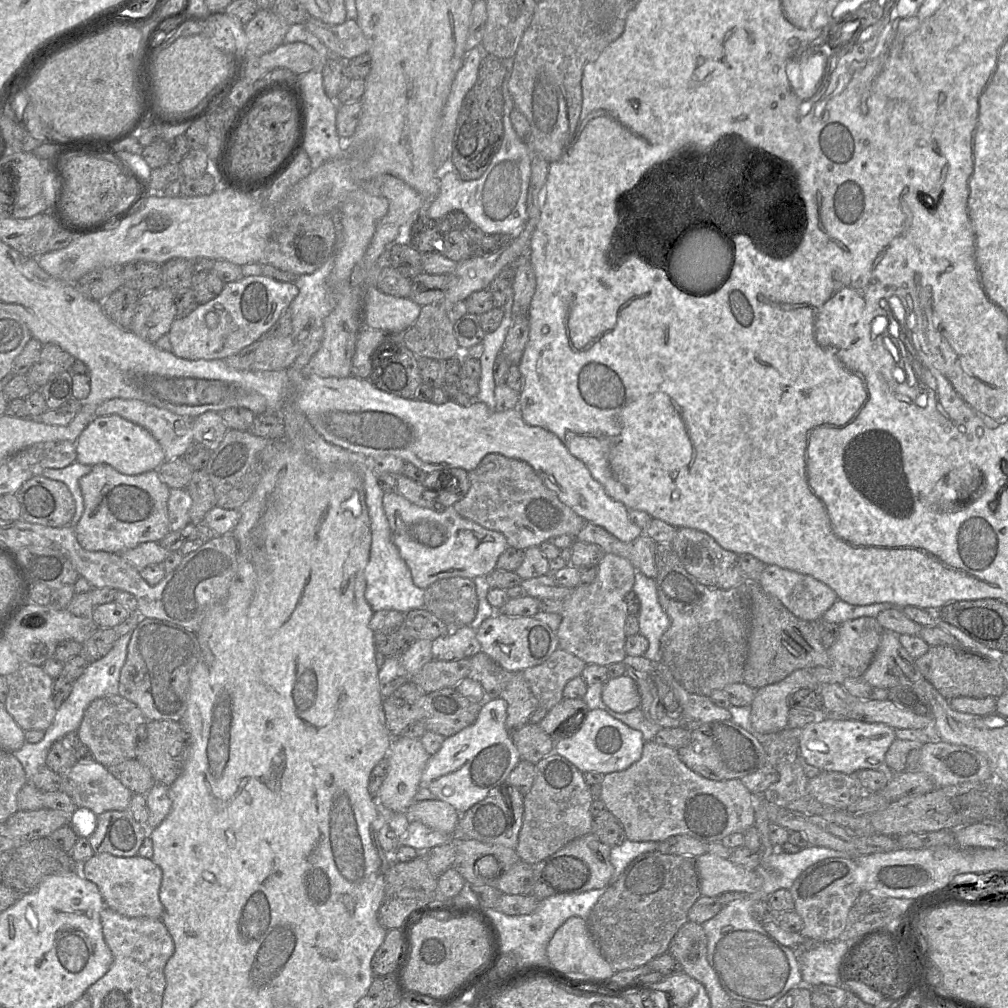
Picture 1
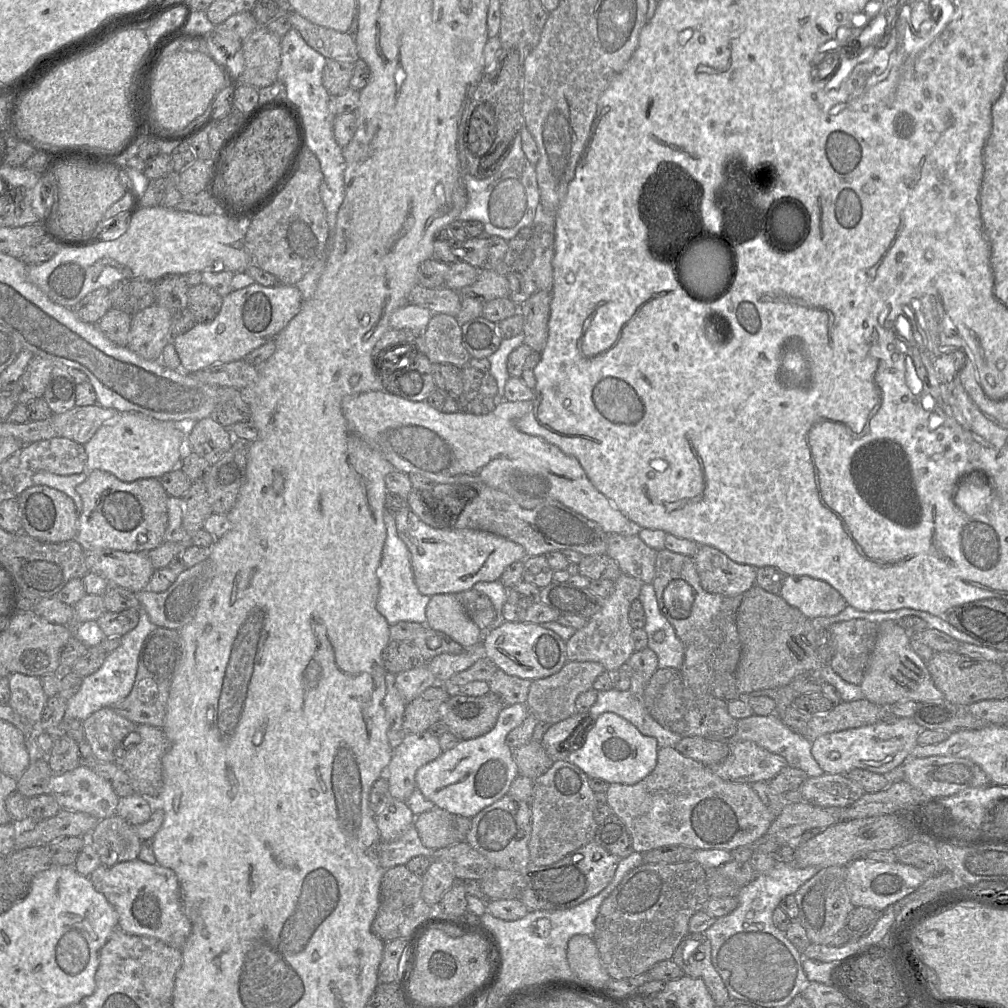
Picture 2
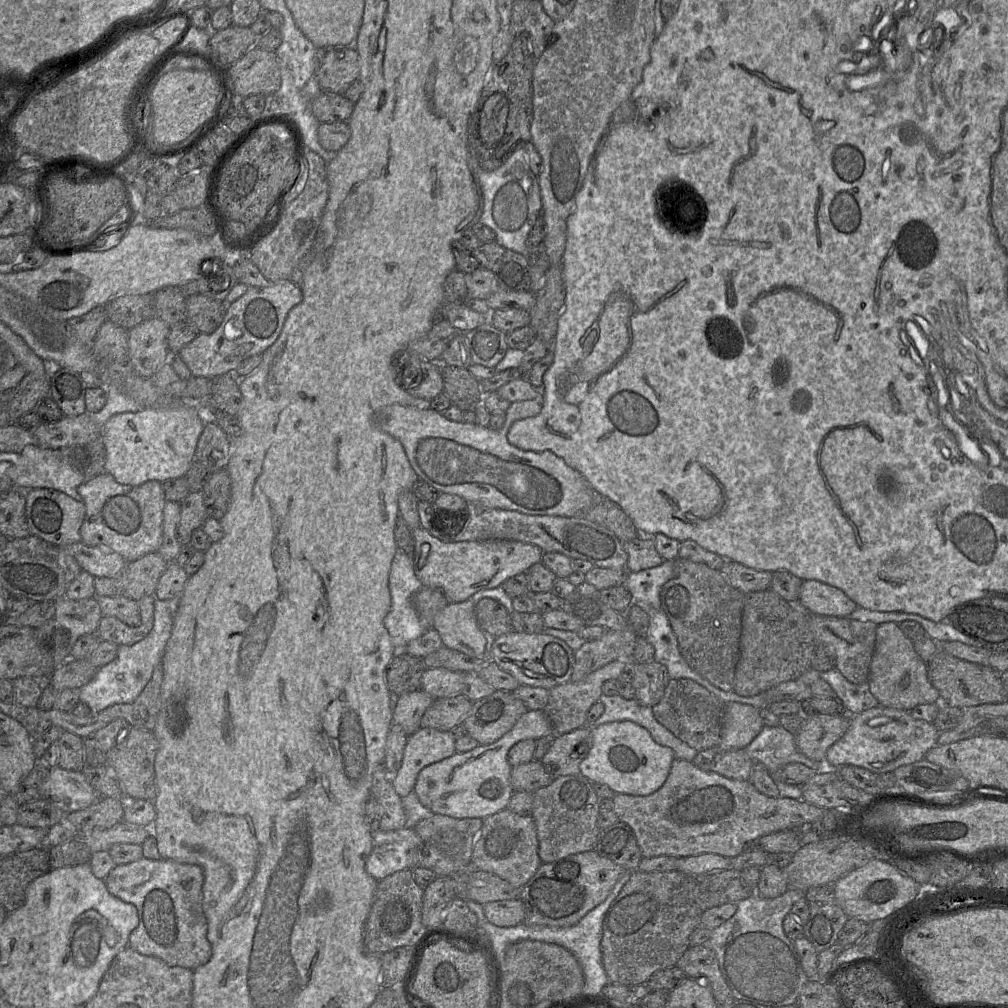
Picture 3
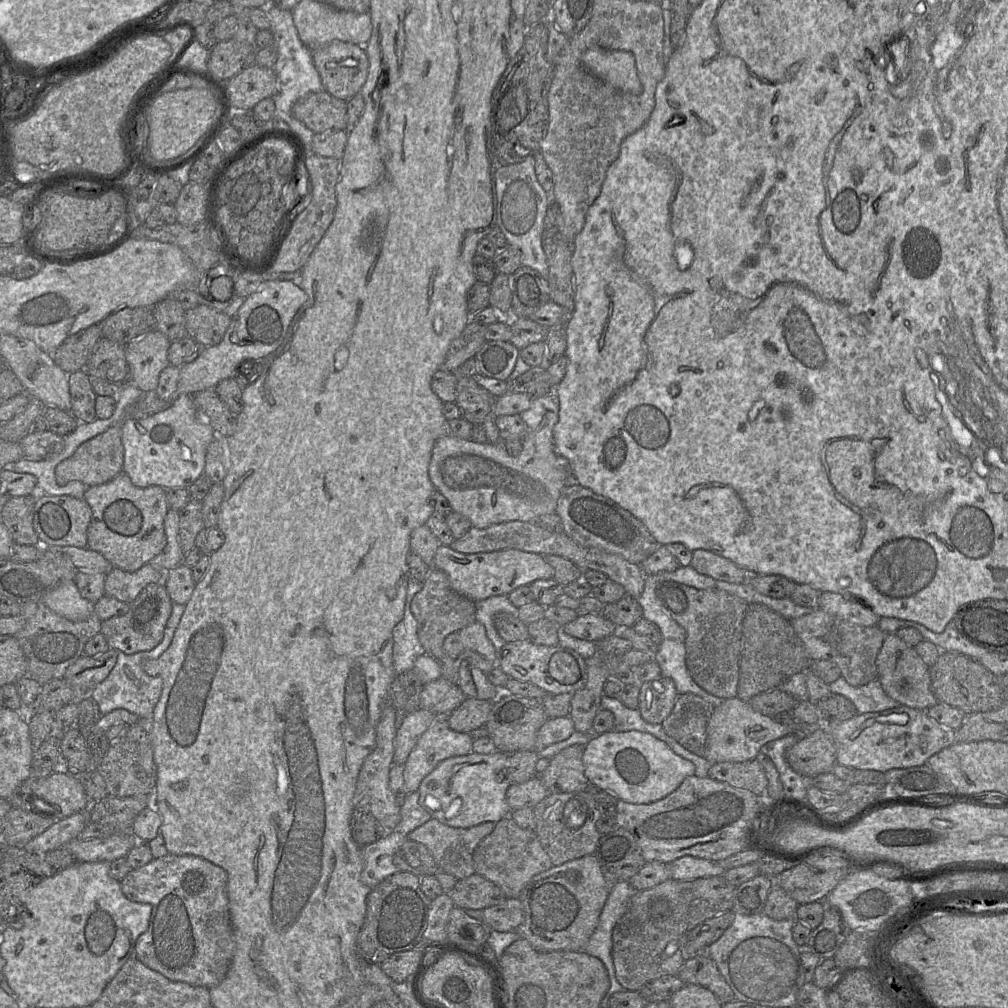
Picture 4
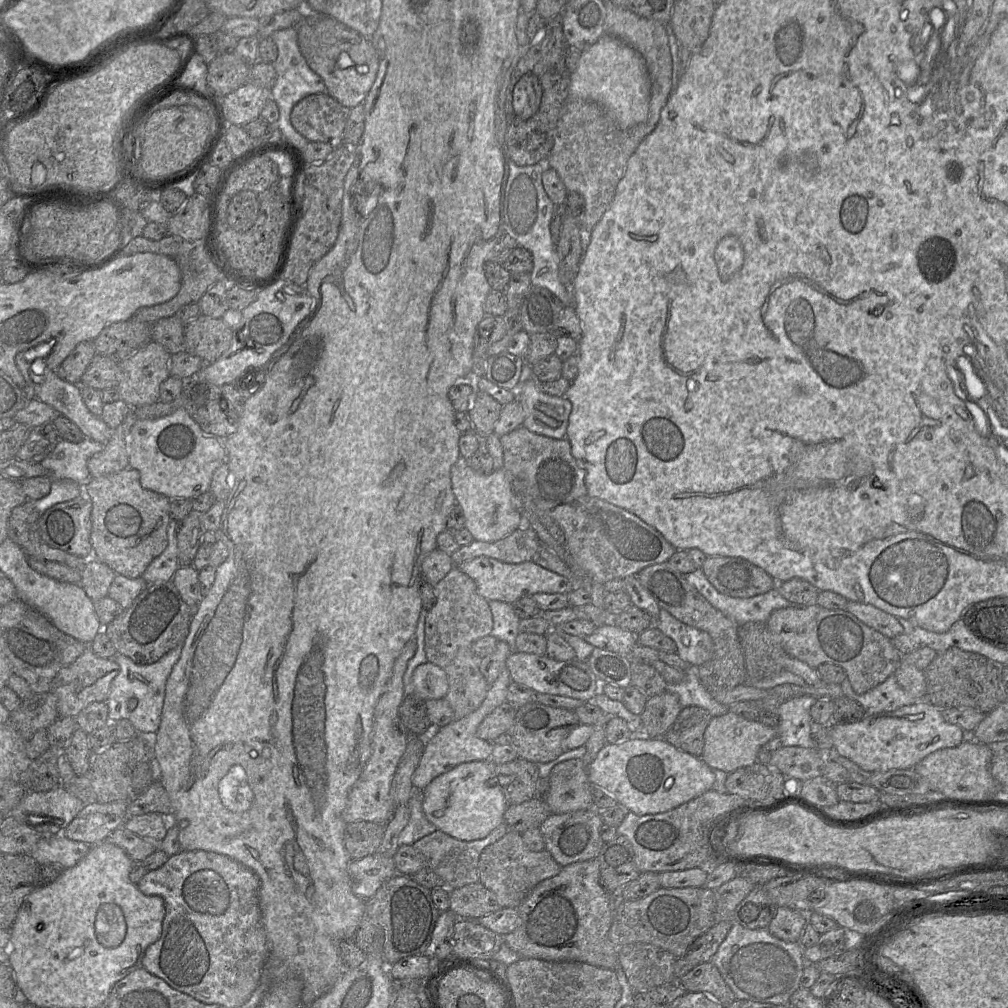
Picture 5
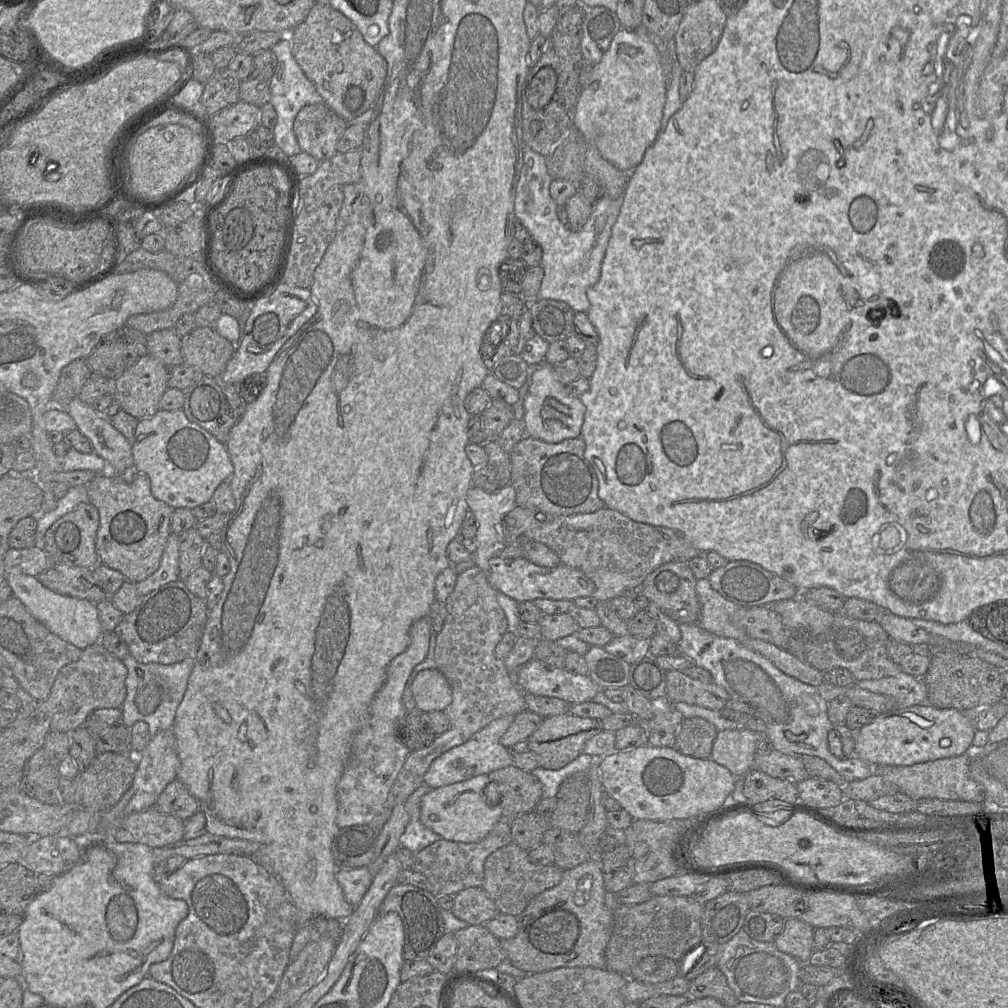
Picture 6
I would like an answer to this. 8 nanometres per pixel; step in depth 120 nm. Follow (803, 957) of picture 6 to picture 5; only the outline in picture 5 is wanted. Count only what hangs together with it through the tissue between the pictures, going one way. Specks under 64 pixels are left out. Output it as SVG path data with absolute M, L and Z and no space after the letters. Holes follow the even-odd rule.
M778 907L768 930L775 937L786 942L799 942L813 911L795 910L788 907Z

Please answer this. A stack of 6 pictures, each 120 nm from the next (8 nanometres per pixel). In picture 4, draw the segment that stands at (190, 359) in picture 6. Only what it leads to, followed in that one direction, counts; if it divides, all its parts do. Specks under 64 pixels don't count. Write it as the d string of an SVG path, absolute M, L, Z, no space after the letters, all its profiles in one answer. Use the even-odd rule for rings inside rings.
M204 304L187 310L185 316L187 336L194 339L201 347L218 345L232 319L226 312Z

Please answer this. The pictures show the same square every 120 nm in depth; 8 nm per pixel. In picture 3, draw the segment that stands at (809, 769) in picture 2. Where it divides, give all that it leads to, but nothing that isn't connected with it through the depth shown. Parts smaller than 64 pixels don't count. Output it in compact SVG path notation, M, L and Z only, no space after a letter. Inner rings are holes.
M781 725L764 726L753 741L744 748L755 763L763 764L775 779L782 797L802 799L801 786L786 784L779 780L779 771L789 763L800 763L813 769L816 774L829 772L823 762L814 761L799 751L796 736Z

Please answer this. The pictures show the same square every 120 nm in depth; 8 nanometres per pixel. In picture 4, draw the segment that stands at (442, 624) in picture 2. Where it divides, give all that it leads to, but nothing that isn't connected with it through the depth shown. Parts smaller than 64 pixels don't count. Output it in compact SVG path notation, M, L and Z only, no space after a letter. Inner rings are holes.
M477 620L457 631L463 646L461 659L477 667L485 675L498 666L499 654L488 638L485 627Z

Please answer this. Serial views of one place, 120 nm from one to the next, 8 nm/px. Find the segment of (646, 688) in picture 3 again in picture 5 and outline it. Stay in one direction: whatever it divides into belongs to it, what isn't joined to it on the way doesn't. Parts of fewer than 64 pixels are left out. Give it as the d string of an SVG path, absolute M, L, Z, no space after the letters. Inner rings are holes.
M669 690L647 698L641 714L645 736L663 738L682 708L677 695Z

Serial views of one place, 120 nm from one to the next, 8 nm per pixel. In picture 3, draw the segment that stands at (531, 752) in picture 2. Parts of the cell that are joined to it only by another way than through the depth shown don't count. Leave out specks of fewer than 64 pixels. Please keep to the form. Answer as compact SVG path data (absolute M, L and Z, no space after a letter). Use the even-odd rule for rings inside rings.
M534 759L513 767L511 772L513 791L534 793L538 789L548 786L553 779L542 762Z

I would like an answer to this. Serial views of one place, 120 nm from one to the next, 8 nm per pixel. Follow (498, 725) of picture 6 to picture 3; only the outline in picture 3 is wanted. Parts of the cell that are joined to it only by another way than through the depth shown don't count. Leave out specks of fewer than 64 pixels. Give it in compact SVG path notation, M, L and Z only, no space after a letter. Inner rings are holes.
M419 728L408 736L401 766L391 777L396 793L407 796L416 783L419 772L426 766L448 758L456 753L456 736L453 731Z

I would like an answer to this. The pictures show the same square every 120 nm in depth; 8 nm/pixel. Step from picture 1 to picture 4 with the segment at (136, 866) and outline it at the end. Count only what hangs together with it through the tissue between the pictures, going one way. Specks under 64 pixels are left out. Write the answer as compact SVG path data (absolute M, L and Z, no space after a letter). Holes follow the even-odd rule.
M168 854L161 858L154 858L152 861L140 868L132 869L120 881L120 887L127 899L134 902L149 904L152 908L148 929L137 938L135 943L136 959L138 959L148 968L162 974L172 981L183 982L192 986L201 986L207 989L210 989L221 983L229 970L235 950L226 888L227 874L221 867L198 856Z

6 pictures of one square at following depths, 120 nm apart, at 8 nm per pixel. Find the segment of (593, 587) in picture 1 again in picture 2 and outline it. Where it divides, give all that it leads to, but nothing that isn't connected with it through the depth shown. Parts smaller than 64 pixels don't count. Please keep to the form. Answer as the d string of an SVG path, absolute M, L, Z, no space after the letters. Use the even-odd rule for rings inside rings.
M623 573L614 581L614 591L603 599L601 609L566 641L566 655L569 661L597 662L609 672L619 670L628 662L634 652L631 638L633 628L628 613L631 603L639 599L642 584L640 580Z

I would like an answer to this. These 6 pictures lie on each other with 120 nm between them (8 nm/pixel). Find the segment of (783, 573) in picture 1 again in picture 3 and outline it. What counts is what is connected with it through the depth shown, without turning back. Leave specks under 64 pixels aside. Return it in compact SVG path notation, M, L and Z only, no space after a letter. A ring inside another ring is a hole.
M804 580L799 602L813 614L848 618L858 607L842 590L818 580Z

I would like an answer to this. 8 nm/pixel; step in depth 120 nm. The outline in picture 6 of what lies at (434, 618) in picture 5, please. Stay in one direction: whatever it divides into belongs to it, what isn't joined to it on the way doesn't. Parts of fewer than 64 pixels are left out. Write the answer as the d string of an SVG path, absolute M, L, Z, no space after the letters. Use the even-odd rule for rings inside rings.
M476 565L457 574L456 584L452 593L445 601L447 616L441 631L436 635L434 661L436 668L443 673L452 689L452 701L443 710L450 721L450 728L437 735L433 742L424 748L411 751L389 792L383 811L368 823L377 833L389 819L393 808L405 803L410 795L423 784L426 771L433 760L469 740L473 734L481 730L495 719L505 716L516 716L527 710L524 692L511 680L511 674L503 660L495 656L494 650L502 636L508 631L507 619L497 600L497 591L490 585L486 574Z

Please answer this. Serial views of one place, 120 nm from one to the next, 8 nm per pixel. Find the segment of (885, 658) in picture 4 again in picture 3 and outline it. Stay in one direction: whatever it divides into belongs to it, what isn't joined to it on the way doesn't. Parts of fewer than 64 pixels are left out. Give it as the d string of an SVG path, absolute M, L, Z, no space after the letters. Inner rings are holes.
M895 622L877 626L868 683L880 706L909 711L917 705L940 703L940 694L928 678L927 664L915 652L913 641L904 635Z

